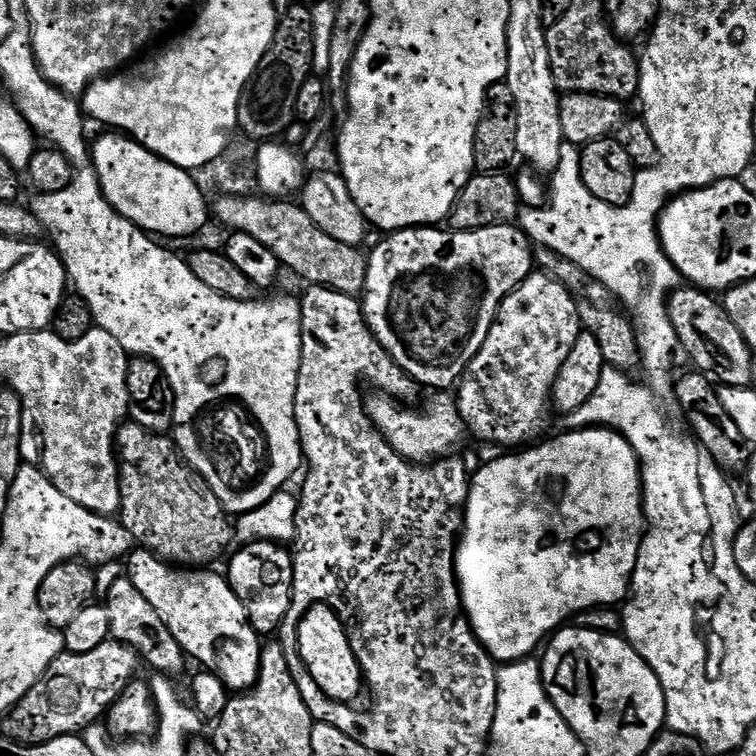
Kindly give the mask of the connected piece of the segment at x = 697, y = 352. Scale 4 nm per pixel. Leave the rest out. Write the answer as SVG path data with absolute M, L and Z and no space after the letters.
M681 286L668 297L668 309L681 349L692 355L692 360L696 363L693 365L699 371L711 374L721 385L730 388L746 388L753 383L753 349L748 347L738 326L734 326L730 314L715 295L695 286Z

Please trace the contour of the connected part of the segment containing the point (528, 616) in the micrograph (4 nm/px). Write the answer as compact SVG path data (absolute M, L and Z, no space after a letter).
M593 426L590 428L576 428L571 431L572 432L564 432L561 436L554 437L553 440L545 439L543 442L537 443L535 446L525 447L523 450L517 451L515 454L504 454L508 456L500 456L497 460L492 460L489 464L482 465L477 472L475 469L470 476L470 483L468 485L468 504L464 508L464 531L458 541L458 547L456 549L456 579L460 582L460 597L464 600L464 613L467 614L468 620L472 624L474 634L480 639L482 646L490 653L492 659L497 662L529 659L529 657L535 653L532 651L547 638L548 632L554 631L555 628L562 627L571 616L577 615L576 617L579 617L585 612L592 611L593 608L607 608L609 606L616 606L616 603L619 605L621 602L627 601L630 595L632 575L636 569L638 554L640 553L640 543L644 540L644 529L646 527L644 518L644 482L641 479L640 459L636 457L636 451L630 446L630 442L626 437L620 432L614 431L613 428Z

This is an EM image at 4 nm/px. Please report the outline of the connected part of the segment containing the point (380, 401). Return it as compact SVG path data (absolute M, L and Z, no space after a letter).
M440 390L428 400L424 412L415 412L412 406L401 406L392 397L376 394L366 404L372 425L381 432L384 440L404 460L413 464L427 464L441 458L448 458L466 437L466 425L460 417L460 407L456 405L456 396Z

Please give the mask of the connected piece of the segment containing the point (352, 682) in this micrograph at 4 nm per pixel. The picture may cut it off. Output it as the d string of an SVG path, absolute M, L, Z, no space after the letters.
M315 604L300 620L296 627L298 634L298 650L306 670L310 670L310 678L318 682L318 686L330 698L345 702L355 701L355 696L365 691L364 671L360 669L358 658L350 646L348 629L341 613L335 612L329 604Z

